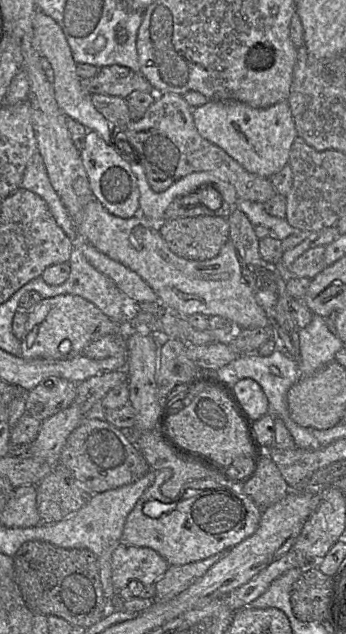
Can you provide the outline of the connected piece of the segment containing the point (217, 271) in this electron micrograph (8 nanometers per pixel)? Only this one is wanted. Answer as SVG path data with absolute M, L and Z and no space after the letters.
M92 199L84 208L77 231L81 239L136 272L153 289L163 305L181 316L222 316L241 329L269 326L264 310L257 304L242 276L236 249L231 241L228 240L214 258L188 260L169 249L159 233L158 224L140 212L131 218L114 216L98 200Z

